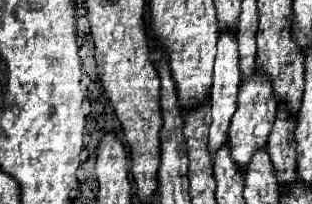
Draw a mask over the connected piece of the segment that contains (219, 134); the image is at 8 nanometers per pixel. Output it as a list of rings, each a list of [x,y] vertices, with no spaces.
[[[219,32],[215,72],[213,72],[213,88],[211,88],[211,128],[209,128],[209,148],[211,156],[215,156],[221,144],[229,140],[229,120],[237,108],[237,92],[241,84],[239,72],[239,52],[235,36],[227,32]]]

